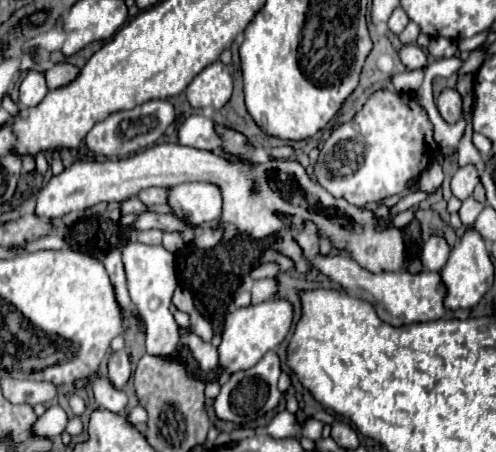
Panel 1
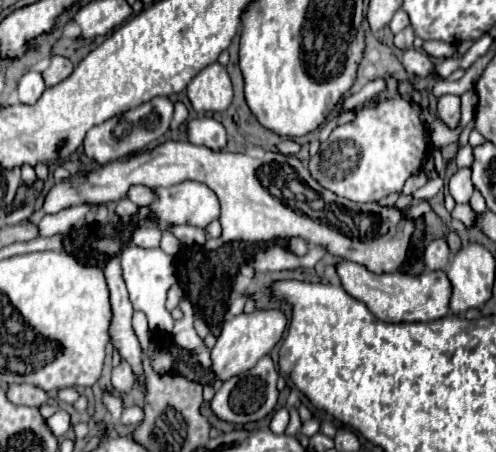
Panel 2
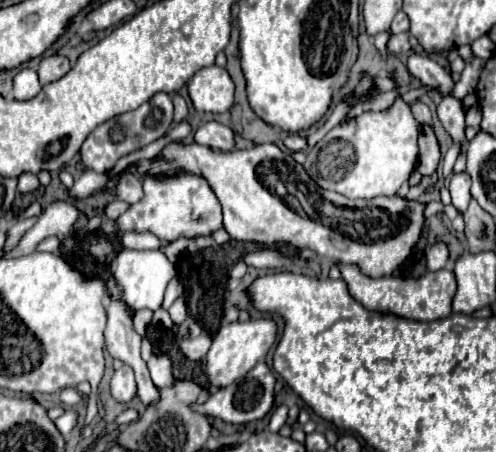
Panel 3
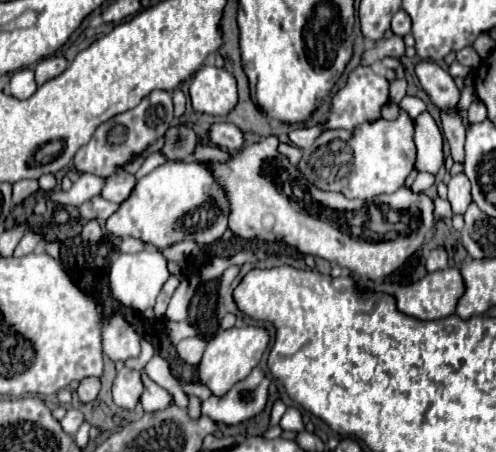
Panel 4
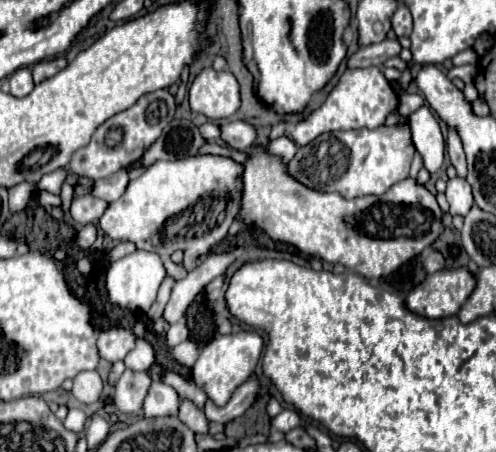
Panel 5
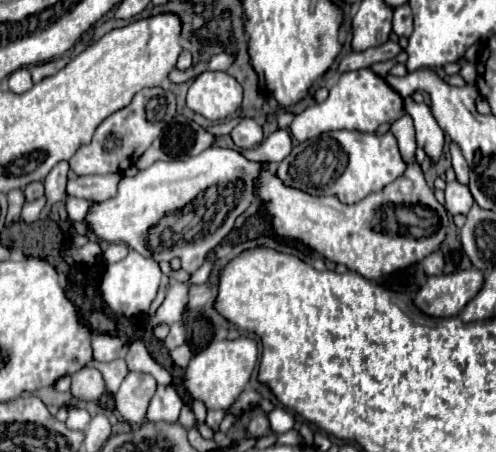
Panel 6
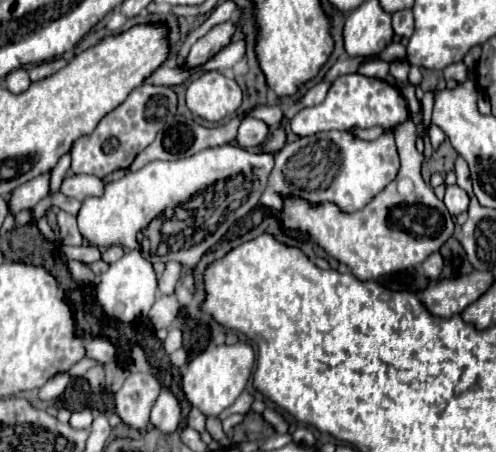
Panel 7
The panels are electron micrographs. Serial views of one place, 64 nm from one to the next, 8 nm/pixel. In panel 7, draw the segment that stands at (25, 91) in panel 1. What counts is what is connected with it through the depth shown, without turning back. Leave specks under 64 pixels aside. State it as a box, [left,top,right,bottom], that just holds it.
[6,68,32,94]

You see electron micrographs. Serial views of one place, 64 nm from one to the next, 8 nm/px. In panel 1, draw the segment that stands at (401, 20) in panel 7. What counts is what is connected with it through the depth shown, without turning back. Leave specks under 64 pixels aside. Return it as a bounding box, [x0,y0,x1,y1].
[388,6,408,34]

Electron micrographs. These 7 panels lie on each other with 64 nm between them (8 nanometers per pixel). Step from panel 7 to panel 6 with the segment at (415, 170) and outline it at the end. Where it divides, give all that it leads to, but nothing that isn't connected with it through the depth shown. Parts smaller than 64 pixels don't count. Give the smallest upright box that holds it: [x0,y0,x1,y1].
[254,114,448,280]

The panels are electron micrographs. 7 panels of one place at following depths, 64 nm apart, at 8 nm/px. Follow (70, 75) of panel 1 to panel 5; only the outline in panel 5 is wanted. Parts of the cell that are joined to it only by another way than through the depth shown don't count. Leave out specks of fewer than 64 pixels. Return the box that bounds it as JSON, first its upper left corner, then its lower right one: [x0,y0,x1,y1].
[32,56,66,84]

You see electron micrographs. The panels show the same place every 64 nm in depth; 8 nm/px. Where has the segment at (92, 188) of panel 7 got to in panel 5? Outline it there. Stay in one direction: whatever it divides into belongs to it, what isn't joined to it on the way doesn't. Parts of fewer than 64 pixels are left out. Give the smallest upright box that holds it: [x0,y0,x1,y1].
[92,170,130,202]

